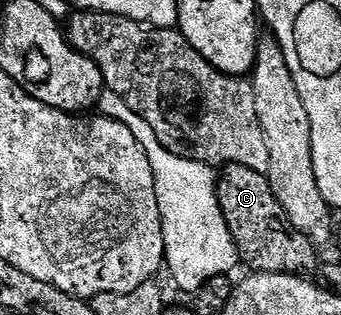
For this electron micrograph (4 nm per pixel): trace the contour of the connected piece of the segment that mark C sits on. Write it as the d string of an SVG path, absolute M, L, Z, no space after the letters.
M225 165L218 177L216 194L220 200L222 215L226 219L226 227L230 227L230 235L236 244L239 260L243 264L245 261L249 270L304 275L307 274L307 269L317 268L317 246L284 220L282 207L276 202L276 196L265 174L250 167Z

